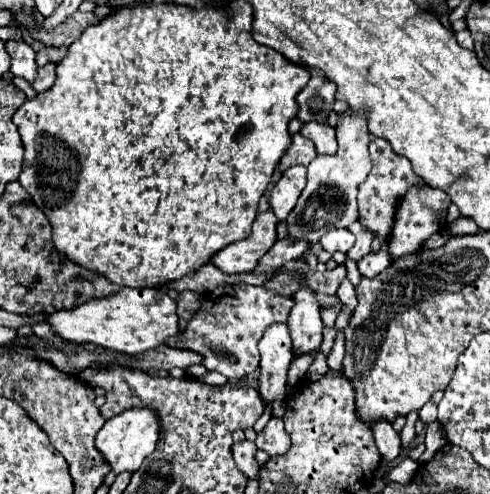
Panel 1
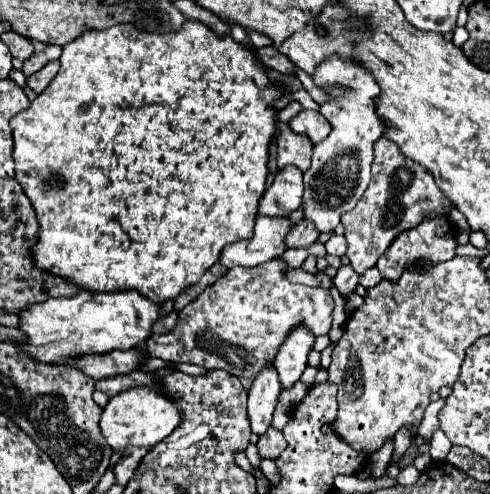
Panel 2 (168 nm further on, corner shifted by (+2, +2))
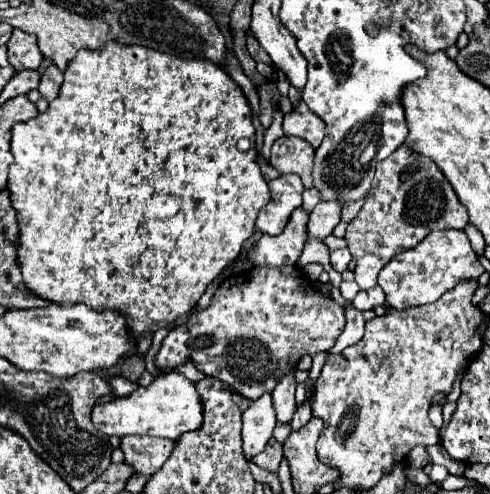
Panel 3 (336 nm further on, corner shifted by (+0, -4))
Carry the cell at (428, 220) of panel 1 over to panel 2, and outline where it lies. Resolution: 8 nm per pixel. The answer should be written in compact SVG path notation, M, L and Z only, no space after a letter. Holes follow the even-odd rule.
M437 216L437 218L427 218L425 222L421 222L419 226L401 232L401 236L397 236L397 240L387 248L387 252L379 258L377 262L377 270L381 272L381 276L385 280L397 282L401 278L401 274L409 268L409 266L433 266L437 262L445 262L451 260L455 256L455 248L457 248L457 240L455 240L455 230L449 226L445 216Z

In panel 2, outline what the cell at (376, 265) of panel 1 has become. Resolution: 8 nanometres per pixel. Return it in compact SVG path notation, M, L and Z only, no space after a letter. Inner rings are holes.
M369 268L363 276L361 276L361 286L365 286L365 288L373 288L373 286L377 286L381 282L381 274L379 274L379 270L377 268Z

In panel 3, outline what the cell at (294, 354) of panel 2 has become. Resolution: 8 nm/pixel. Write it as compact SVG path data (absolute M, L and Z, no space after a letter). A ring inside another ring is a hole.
M293 366L275 386L273 394L273 406L277 412L277 422L291 422L291 416L297 408L295 404L295 390L297 390L297 382L295 382L295 372L297 366Z

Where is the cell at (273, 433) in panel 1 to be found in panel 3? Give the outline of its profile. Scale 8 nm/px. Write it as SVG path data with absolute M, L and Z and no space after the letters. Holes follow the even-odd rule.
M271 438L271 440L267 442L265 450L253 458L253 462L255 462L259 468L265 468L265 470L269 470L269 472L277 472L281 460L283 460L283 448L281 448L281 444L279 444L275 438Z

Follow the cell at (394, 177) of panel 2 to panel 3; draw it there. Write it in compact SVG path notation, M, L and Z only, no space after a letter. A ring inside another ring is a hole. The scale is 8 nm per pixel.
M399 146L395 154L379 162L375 182L365 198L359 214L347 224L345 242L357 260L355 282L361 290L377 284L379 270L399 252L417 246L433 230L465 228L469 224L467 210L459 202L447 178L429 160L415 154L409 146Z

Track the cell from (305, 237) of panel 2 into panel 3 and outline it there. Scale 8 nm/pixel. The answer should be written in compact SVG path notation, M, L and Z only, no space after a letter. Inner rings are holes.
M319 202L315 210L309 214L309 224L307 224L309 238L317 238L317 240L327 238L333 232L333 228L339 224L339 214L341 214L339 204Z

